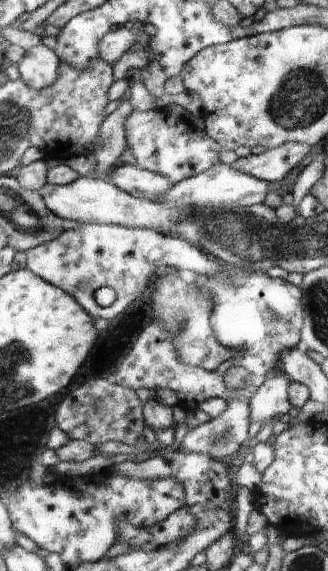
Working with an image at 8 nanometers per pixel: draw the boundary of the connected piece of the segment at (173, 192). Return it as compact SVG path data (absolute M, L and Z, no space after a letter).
M218 162L208 170L193 175L172 185L170 192L162 202L152 202L146 198L134 197L109 184L104 179L79 177L75 182L66 185L44 184L39 193L50 212L63 220L74 220L79 223L99 223L120 225L133 228L152 228L164 235L174 234L174 224L192 210L215 210L219 207L253 206L263 204L269 191L278 189L276 182L266 182L236 170L234 166Z

